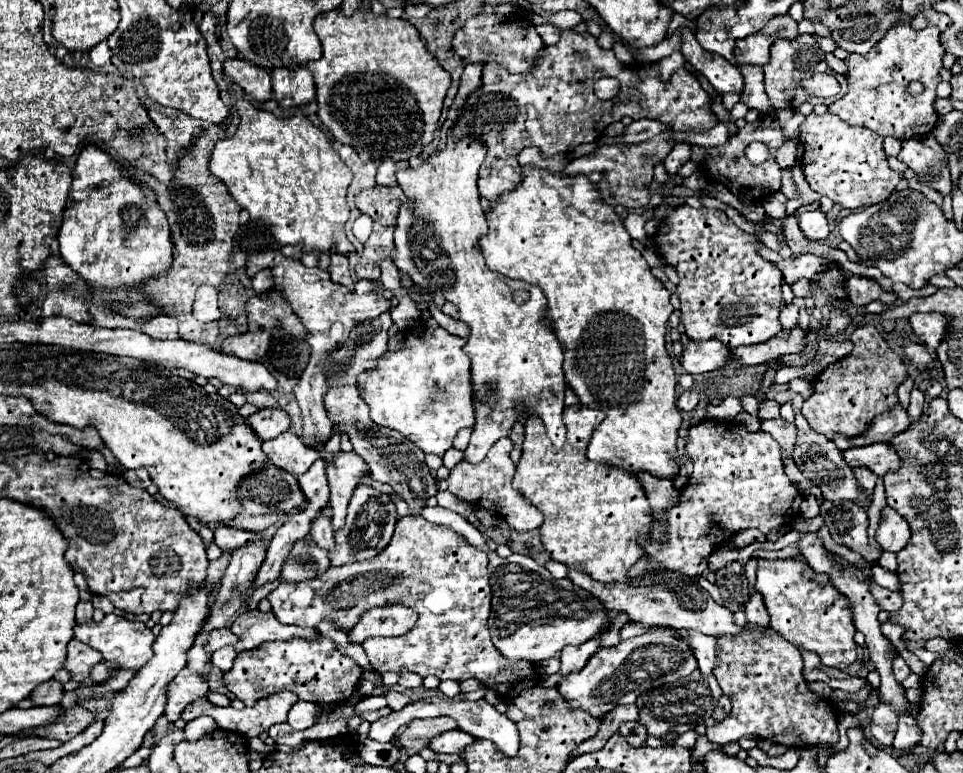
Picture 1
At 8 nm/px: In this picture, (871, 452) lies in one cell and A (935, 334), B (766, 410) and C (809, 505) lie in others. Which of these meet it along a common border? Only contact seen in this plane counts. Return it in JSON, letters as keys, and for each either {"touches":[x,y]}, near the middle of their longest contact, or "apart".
{"A":"apart","B":"apart","C":"apart"}

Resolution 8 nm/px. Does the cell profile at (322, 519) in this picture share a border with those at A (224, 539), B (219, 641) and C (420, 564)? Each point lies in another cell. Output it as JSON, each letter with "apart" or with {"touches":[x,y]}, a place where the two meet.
{"A":"apart","B":"apart","C":"apart"}

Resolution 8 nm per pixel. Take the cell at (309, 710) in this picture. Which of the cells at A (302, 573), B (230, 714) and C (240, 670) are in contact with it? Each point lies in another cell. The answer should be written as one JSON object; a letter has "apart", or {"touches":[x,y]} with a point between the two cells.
{"A":"apart","B":{"touches":[289,710]},"C":{"touches":[313,702]}}

